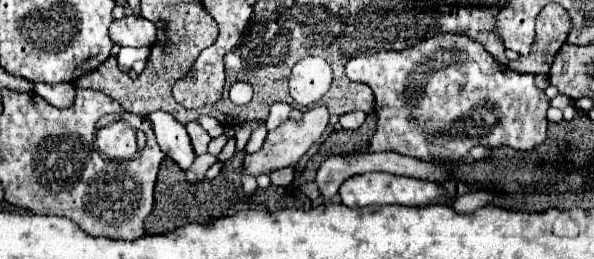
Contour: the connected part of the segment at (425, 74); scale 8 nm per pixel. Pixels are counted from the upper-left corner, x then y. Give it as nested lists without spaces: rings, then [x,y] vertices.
[[[437,34],[401,52],[381,50],[369,56],[357,56],[347,62],[345,74],[353,82],[363,82],[371,86],[375,94],[377,130],[371,142],[359,152],[391,150],[415,156],[419,160],[455,162],[467,158],[469,150],[475,146],[495,148],[505,144],[517,150],[531,150],[545,140],[549,124],[547,110],[551,106],[545,92],[535,86],[531,74],[519,74],[505,68],[481,44],[467,36]]]

